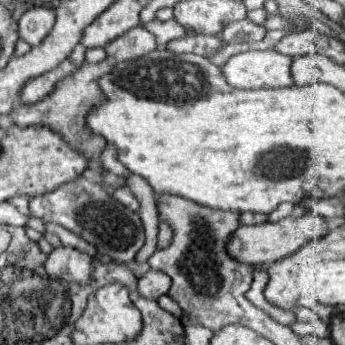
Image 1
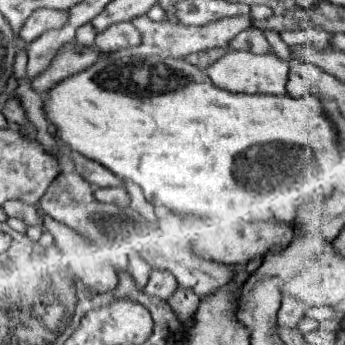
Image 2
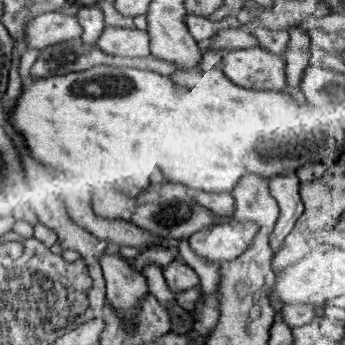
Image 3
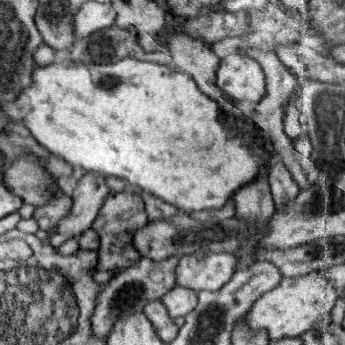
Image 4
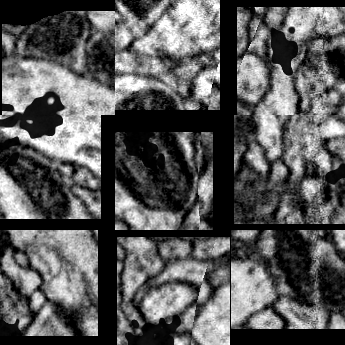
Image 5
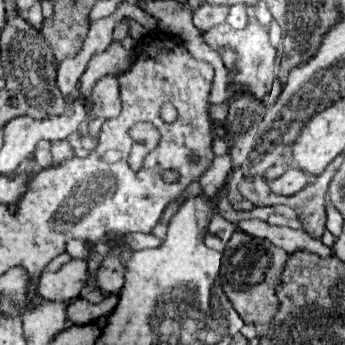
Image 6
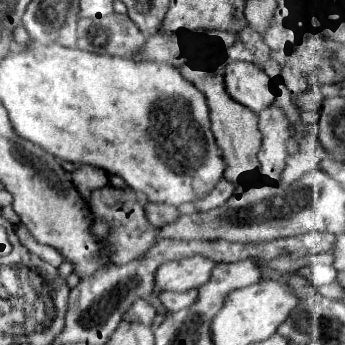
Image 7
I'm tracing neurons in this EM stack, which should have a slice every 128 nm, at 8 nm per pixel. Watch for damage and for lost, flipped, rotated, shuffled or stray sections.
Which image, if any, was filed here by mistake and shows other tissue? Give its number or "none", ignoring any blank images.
6

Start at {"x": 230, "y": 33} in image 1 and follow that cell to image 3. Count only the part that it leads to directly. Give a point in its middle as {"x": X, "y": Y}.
{"x": 275, "y": 42}

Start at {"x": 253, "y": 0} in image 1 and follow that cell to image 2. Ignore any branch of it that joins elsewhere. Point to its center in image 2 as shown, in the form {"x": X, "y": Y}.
{"x": 170, "y": 40}

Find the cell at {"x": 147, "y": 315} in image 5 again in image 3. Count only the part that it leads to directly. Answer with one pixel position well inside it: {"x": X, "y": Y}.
{"x": 223, "y": 242}

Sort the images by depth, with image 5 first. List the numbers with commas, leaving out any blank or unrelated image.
5, 7, 4, 3, 2, 1

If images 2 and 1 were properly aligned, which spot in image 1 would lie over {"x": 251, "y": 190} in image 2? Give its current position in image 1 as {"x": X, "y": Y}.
{"x": 257, "y": 185}

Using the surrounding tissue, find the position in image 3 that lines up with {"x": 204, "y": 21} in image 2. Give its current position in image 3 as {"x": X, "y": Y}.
{"x": 194, "y": 32}

